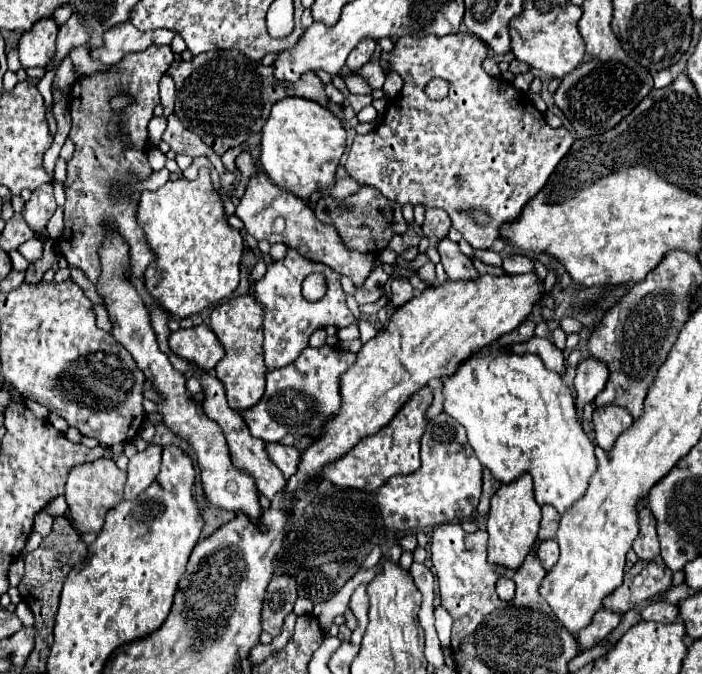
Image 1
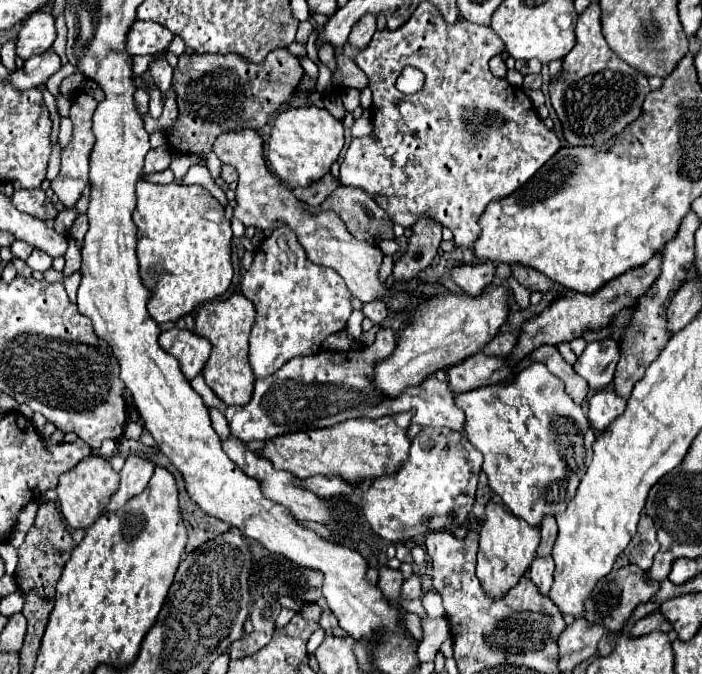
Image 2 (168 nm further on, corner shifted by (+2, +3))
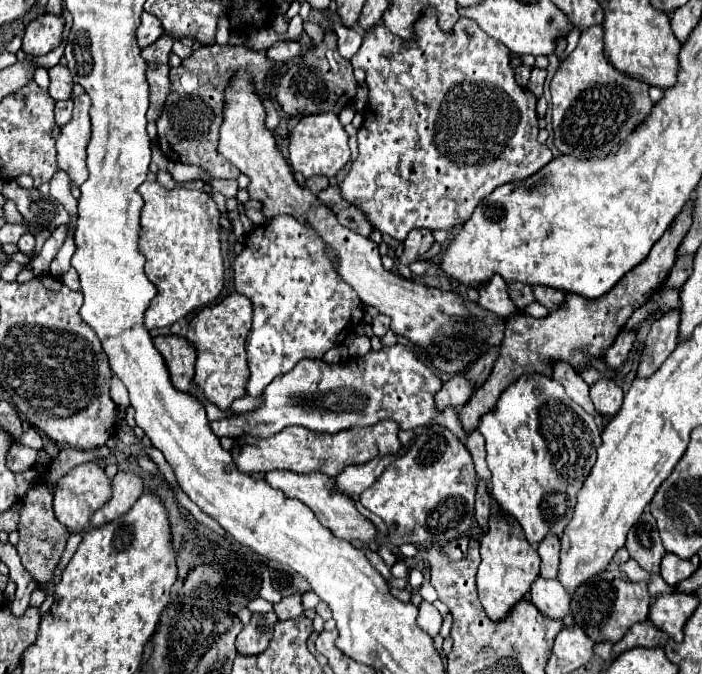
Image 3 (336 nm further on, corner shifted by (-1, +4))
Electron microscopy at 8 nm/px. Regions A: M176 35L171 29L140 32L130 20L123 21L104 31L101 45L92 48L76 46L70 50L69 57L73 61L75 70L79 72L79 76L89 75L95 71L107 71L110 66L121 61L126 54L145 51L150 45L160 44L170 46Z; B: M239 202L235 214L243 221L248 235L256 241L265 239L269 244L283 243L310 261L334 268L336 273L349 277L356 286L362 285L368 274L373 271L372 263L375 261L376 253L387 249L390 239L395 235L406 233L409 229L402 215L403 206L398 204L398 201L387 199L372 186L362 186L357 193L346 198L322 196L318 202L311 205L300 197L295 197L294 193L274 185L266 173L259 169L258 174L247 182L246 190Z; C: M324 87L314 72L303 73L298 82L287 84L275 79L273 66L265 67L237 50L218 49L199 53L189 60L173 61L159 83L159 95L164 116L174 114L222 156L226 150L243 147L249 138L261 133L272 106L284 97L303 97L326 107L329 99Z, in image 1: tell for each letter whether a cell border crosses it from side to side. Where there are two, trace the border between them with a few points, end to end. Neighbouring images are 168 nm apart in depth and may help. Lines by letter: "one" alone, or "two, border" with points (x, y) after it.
A: two, border (88, 47), (89, 56), (108, 67)
B: two, border (312, 205), (314, 215), (324, 224), (333, 227), (348, 249), (375, 253)
C: two, border (166, 74), (174, 83), (174, 113)

